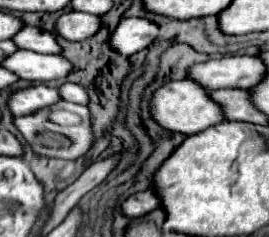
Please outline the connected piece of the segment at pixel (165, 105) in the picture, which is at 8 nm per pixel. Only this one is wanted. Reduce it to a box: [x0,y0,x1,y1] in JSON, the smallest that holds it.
[152,78,224,134]

